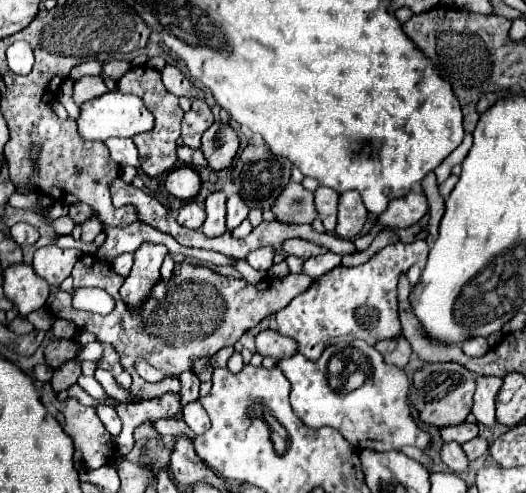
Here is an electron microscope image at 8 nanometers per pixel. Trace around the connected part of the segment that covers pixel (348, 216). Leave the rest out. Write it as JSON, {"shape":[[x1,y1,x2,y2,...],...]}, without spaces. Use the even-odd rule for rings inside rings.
{"shape":[[355,190,343,192,339,196,339,214,337,214,335,234,341,238,353,238,361,232,365,220,367,220,367,210,363,210,363,202,359,194,355,194]]}

